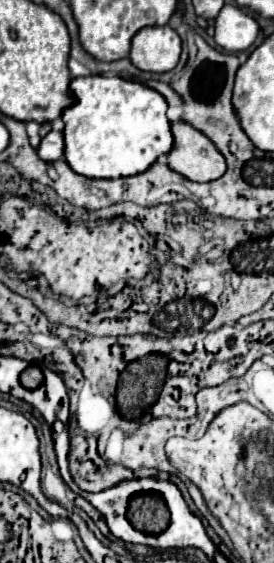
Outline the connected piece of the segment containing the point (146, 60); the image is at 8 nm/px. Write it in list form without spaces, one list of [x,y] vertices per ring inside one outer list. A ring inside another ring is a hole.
[[[148,26],[132,38],[130,60],[146,72],[174,70],[182,52],[178,34],[170,26]]]

